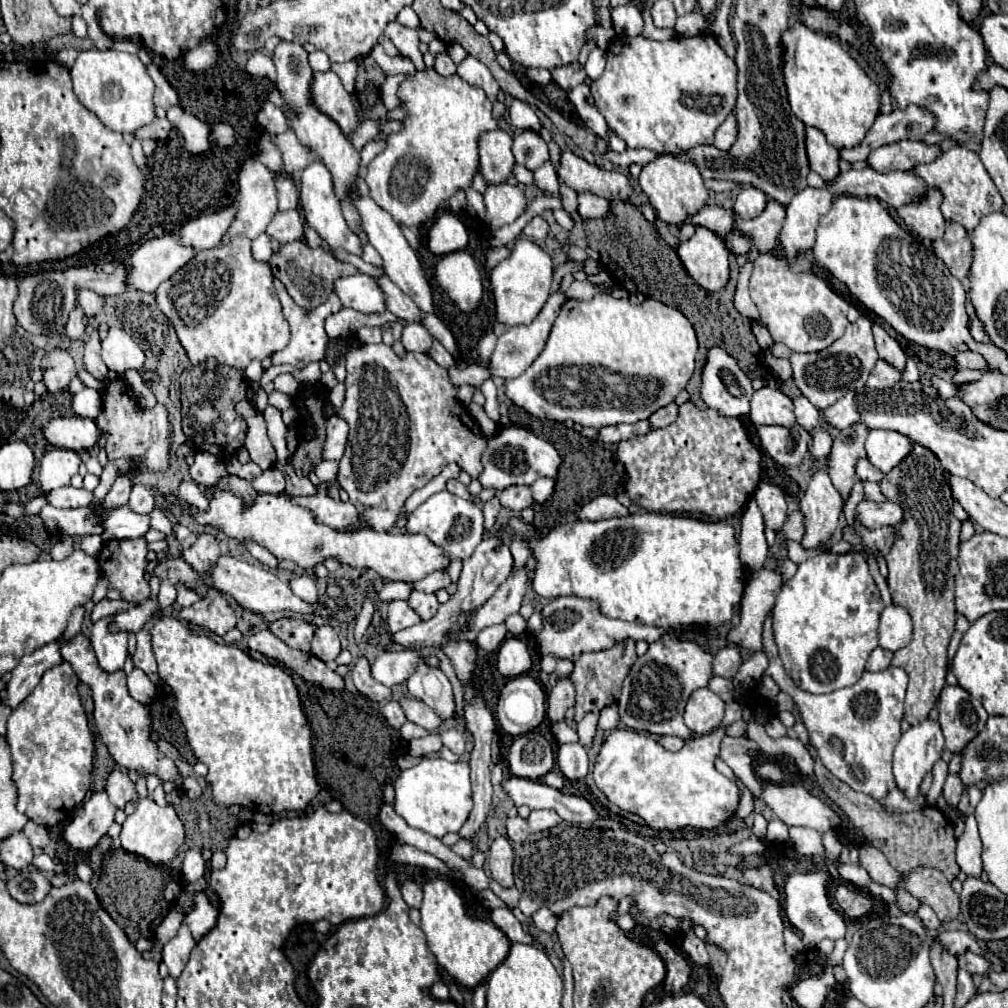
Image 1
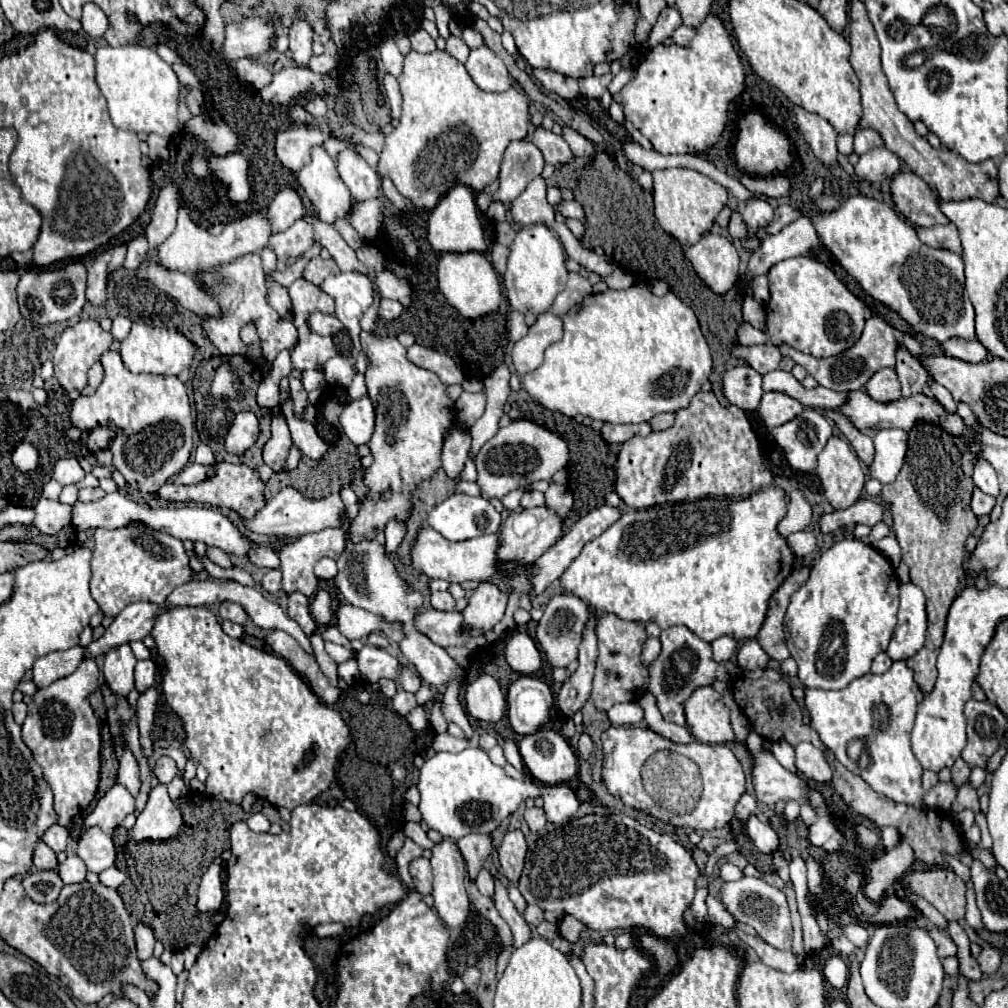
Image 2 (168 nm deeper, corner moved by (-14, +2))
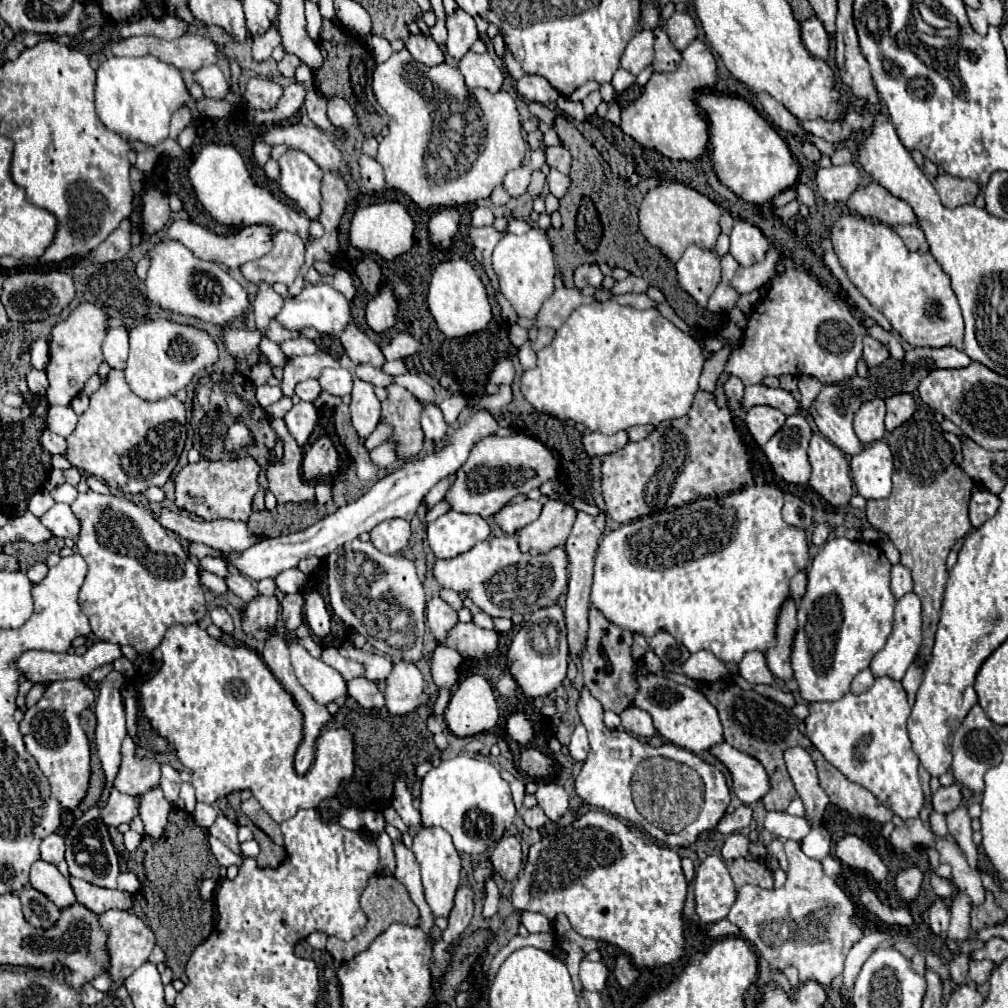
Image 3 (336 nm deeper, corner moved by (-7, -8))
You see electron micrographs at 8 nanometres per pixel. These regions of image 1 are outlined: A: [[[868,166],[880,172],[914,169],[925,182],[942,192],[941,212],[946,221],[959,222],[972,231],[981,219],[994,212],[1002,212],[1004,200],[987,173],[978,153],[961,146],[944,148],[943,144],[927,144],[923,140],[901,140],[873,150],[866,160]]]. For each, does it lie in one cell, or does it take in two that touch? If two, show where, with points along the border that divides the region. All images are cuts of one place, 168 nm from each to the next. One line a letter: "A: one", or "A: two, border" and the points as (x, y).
A: two, border (945, 148), (943, 153), (935, 160), (928, 164), (916, 165), (914, 168)

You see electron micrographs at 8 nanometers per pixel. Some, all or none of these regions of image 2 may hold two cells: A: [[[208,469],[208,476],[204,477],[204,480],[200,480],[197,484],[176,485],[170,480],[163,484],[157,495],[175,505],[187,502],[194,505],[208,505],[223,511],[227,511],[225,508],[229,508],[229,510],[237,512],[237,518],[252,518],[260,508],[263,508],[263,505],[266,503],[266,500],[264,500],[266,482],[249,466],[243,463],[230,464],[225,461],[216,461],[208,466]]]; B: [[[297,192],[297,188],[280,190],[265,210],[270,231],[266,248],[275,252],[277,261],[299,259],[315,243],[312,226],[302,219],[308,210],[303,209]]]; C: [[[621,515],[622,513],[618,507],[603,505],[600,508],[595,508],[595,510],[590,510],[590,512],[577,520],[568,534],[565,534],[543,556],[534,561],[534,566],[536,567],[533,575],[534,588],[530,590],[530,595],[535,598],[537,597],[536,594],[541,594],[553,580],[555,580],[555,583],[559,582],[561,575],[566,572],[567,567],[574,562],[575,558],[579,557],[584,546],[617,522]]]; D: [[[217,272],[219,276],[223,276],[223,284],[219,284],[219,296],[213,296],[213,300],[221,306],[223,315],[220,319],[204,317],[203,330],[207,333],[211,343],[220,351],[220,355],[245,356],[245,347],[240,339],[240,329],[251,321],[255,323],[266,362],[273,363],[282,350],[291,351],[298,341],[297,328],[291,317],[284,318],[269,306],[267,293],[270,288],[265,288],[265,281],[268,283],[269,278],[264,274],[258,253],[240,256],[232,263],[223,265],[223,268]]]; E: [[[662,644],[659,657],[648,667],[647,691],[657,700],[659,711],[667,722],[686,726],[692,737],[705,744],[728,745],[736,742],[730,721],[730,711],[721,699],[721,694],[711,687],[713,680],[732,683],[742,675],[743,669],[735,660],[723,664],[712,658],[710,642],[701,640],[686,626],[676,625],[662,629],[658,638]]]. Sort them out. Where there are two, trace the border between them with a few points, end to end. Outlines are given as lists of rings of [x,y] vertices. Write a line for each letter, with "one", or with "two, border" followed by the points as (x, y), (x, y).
A: one
B: two, border (301, 219), (296, 219), (285, 230), (270, 235)
C: one
D: one
E: two, border (709, 686), (700, 685), (682, 702), (686, 725)

